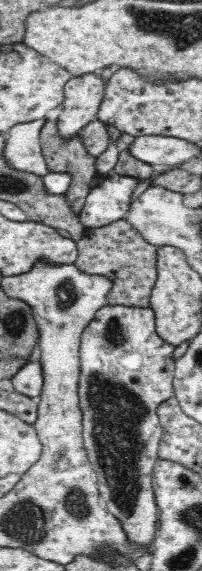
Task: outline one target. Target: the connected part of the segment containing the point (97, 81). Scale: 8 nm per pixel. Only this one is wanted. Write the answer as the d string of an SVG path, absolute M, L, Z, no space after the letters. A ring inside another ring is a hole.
M98 73L71 77L64 87L64 102L56 120L61 137L68 139L91 121L98 120L97 111L103 102L106 84Z

